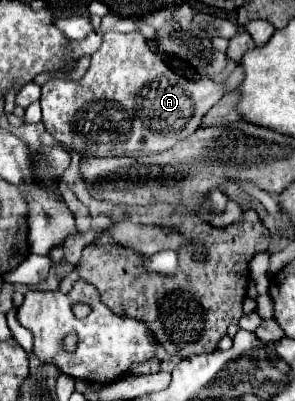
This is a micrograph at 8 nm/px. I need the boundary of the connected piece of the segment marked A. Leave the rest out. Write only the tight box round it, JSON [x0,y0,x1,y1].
[40,31,222,157]

